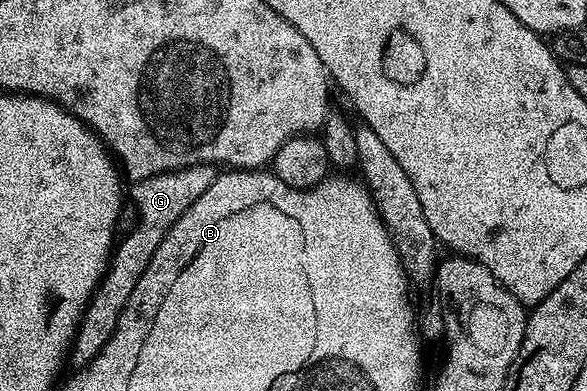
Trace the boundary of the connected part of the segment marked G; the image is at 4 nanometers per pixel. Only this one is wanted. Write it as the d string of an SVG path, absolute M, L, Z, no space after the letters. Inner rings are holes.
M191 164L179 172L154 174L154 178L142 178L131 185L130 200L137 206L137 225L113 247L108 269L84 307L84 317L80 319L76 339L70 349L71 363L76 363L76 366L89 364L100 353L102 346L110 342L118 326L118 318L130 294L134 294L134 286L138 286L138 278L146 274L146 266L150 266L150 258L154 258L154 250L158 250L170 226L174 226L174 222L178 222L178 218L182 218L182 214L186 214L186 210L190 210L190 206L194 206L206 190L210 190L217 175L217 169L211 164Z

